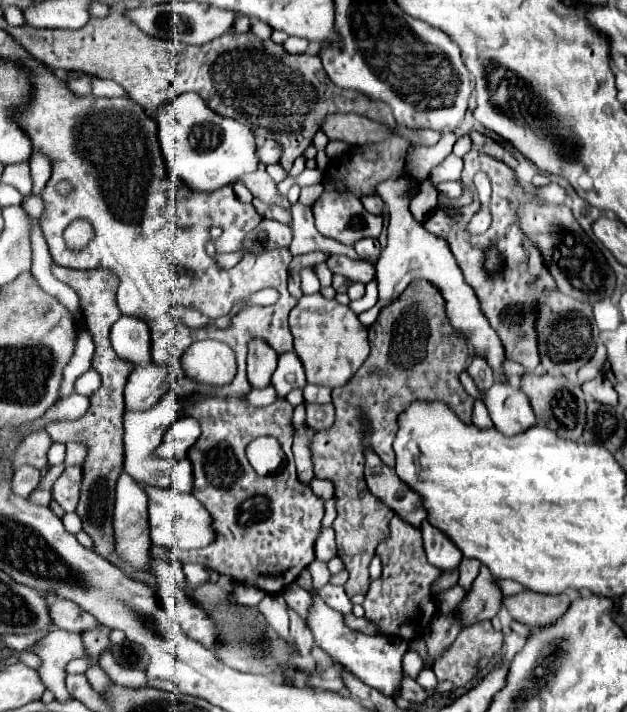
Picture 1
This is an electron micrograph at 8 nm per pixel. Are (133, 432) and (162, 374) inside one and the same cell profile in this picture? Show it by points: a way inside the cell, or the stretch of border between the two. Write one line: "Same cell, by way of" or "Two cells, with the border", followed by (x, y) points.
Two cells, with the border (126, 409), (137, 411), (147, 410), (148, 408), (150, 408), (150, 406), (155, 405), (156, 402), (159, 402), (160, 398), (166, 392), (171, 391)

